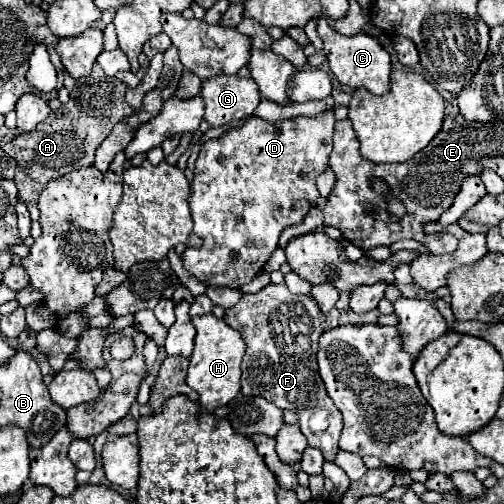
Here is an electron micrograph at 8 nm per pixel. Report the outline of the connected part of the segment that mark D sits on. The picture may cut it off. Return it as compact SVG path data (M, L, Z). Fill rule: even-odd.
M334 110L320 112L312 118L298 116L278 122L266 122L258 116L250 116L244 126L232 128L220 138L200 142L190 210L194 218L194 232L204 240L204 244L200 248L186 248L182 254L184 268L198 282L206 282L206 286L242 288L262 270L272 252L278 248L280 232L292 224L300 224L320 198L316 178L328 168L334 122Z

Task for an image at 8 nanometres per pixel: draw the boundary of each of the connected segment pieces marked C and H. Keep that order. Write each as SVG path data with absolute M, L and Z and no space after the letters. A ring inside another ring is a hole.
M324 18L318 20L318 34L324 42L324 52L330 64L332 74L340 84L346 84L350 88L364 86L372 94L384 94L388 92L388 76L390 76L390 54L380 46L380 42L364 32L358 32L354 36L338 34Z
M214 314L196 316L192 318L192 324L196 328L196 346L190 356L186 384L200 394L200 411L212 413L240 392L240 362L244 356L244 340L238 330L230 328L224 320L216 318Z

